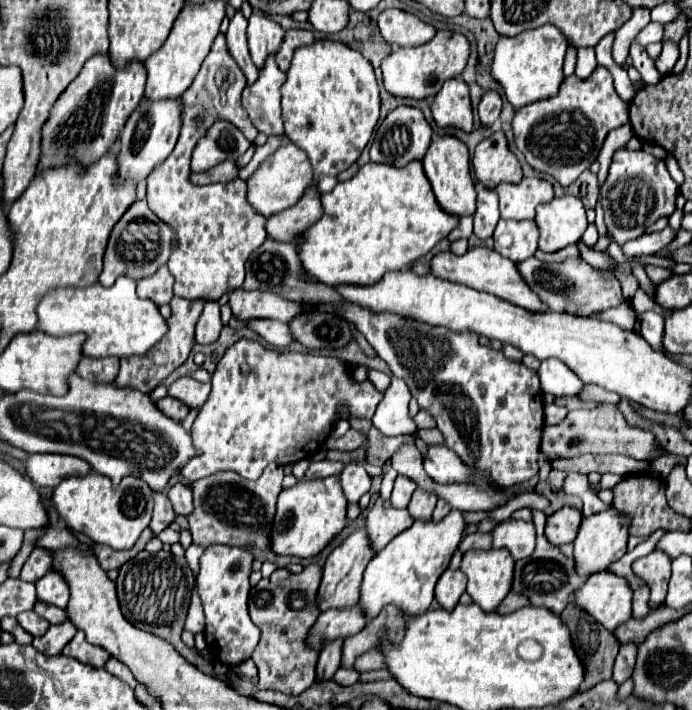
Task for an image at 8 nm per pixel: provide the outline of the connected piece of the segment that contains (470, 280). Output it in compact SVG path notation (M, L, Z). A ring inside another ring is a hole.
M487 247L469 249L463 257L457 257L453 253L439 253L431 261L431 269L433 269L433 275L437 275L441 279L461 283L461 285L467 285L467 287L477 289L477 291L491 293L491 295L495 295L495 297L499 297L503 301L509 301L509 303L513 303L517 307L523 307L523 309L527 309L531 313L547 313L549 311L549 307L529 289L525 279L519 275L517 265L513 261L505 259L503 255L497 255L497 251L487 249Z

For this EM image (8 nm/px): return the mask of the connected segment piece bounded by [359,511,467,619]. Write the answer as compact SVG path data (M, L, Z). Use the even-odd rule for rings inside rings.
M451 511L439 523L431 519L417 519L413 527L409 527L407 531L399 533L393 541L389 541L389 545L371 559L363 575L359 605L365 611L367 619L377 617L385 605L399 607L407 617L415 617L427 611L433 601L435 583L449 567L451 553L455 553L455 549L459 547L465 527L467 523L463 519L463 513Z

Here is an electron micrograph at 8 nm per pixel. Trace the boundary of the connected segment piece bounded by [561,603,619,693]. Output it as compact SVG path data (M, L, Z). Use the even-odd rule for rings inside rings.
M569 603L561 613L561 621L569 627L573 647L585 667L585 679L579 693L587 691L599 681L611 679L613 661L619 653L619 643L617 639L613 639L613 633L605 631L601 623L589 619L589 615L585 615L583 611L577 611L573 603Z

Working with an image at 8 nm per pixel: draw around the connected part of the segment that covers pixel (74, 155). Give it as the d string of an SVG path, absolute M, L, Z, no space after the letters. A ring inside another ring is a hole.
M93 55L53 105L49 123L43 127L39 169L65 163L67 159L77 159L79 163L89 165L105 155L117 141L125 119L129 119L131 111L143 99L145 79L147 71L141 61L127 63L125 67L113 67L109 55Z

